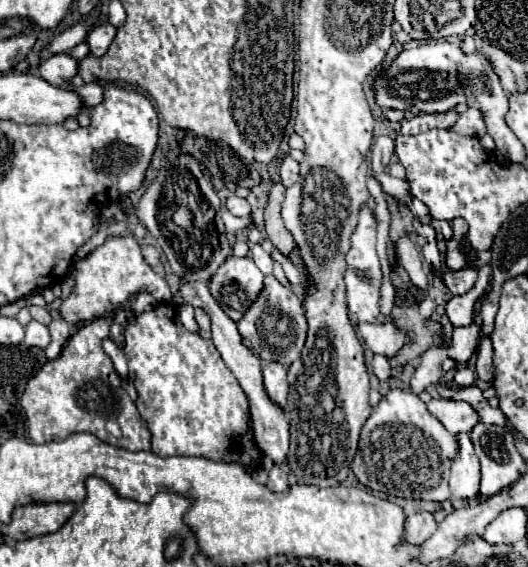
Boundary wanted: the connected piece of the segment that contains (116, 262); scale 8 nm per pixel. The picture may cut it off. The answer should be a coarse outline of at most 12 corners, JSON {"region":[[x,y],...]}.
{"region":[[131,235],[107,237],[73,263],[67,323],[111,315],[139,291],[169,285]]}

